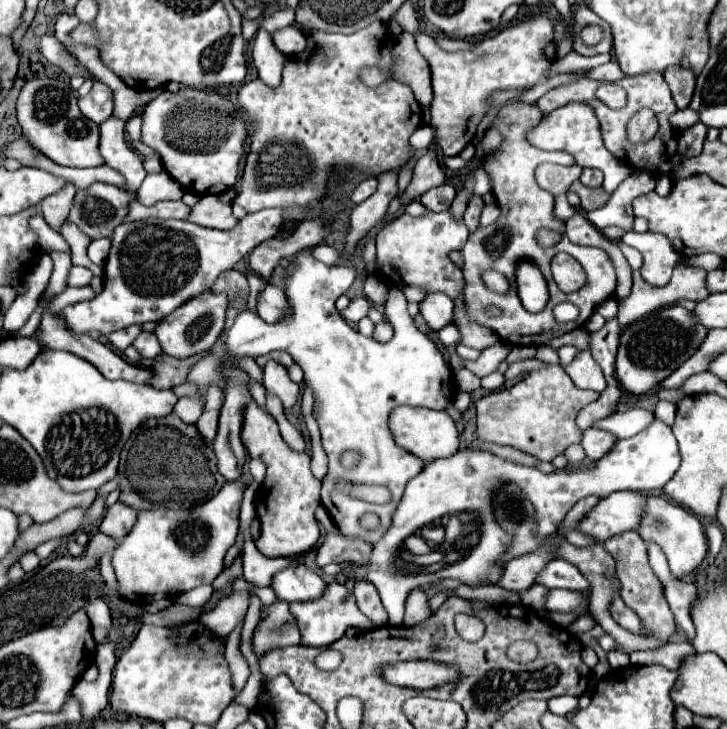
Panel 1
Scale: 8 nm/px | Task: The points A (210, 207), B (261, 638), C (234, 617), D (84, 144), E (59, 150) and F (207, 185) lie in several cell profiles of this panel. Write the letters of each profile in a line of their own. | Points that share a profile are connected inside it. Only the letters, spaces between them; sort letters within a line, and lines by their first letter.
A
B
C
D E
F

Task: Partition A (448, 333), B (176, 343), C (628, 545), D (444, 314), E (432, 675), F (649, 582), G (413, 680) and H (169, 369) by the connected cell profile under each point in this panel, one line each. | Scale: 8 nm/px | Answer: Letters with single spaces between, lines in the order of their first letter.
A
B
C F
D
E G
H

